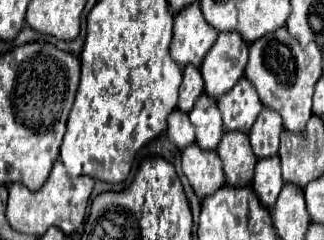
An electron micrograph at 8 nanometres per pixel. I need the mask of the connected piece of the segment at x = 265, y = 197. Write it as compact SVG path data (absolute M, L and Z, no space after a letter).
M265 157L259 159L255 165L255 179L253 179L253 191L257 191L257 197L261 205L271 209L281 193L283 179L281 179L281 163L279 157Z

